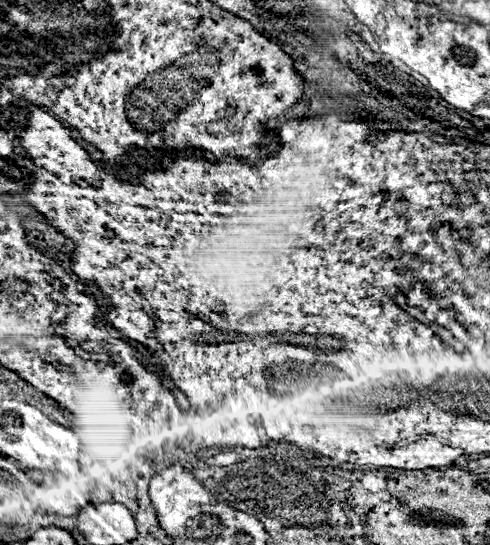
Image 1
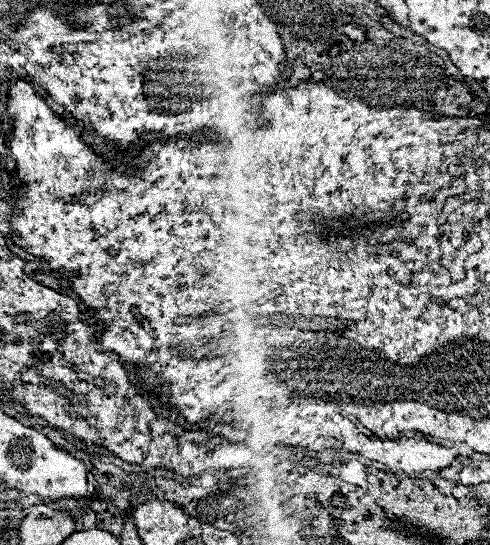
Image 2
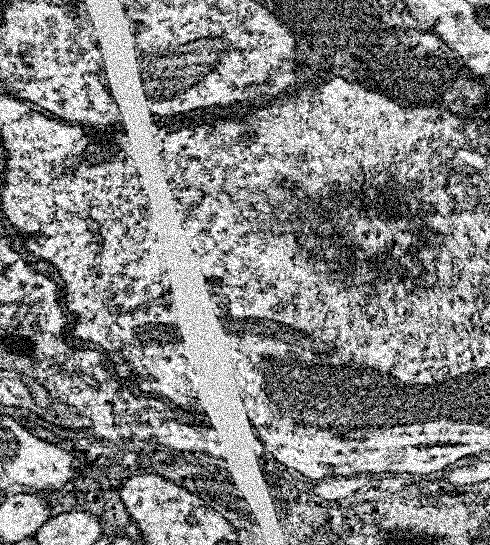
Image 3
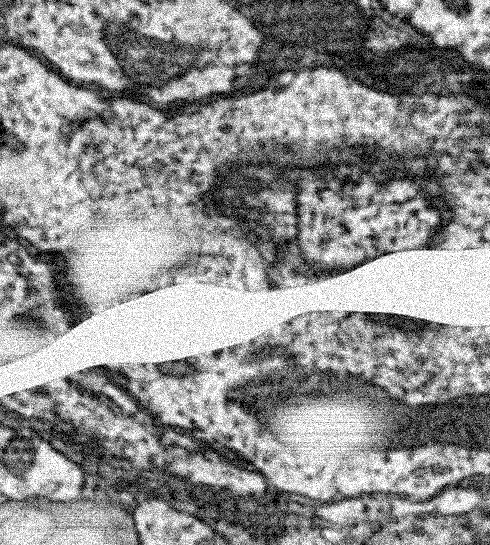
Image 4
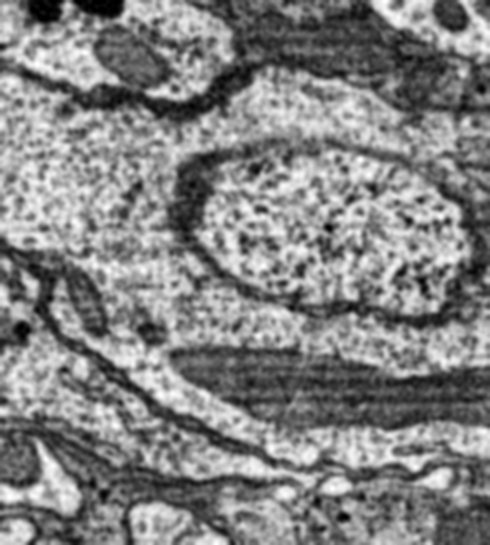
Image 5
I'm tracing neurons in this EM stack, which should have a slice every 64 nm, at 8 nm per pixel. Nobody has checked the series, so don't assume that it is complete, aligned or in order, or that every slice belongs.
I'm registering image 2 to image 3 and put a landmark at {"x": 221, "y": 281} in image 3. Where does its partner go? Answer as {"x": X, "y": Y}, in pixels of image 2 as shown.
{"x": 218, "y": 302}

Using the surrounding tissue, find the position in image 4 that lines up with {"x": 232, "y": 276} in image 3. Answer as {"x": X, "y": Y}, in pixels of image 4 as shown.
{"x": 214, "y": 256}

